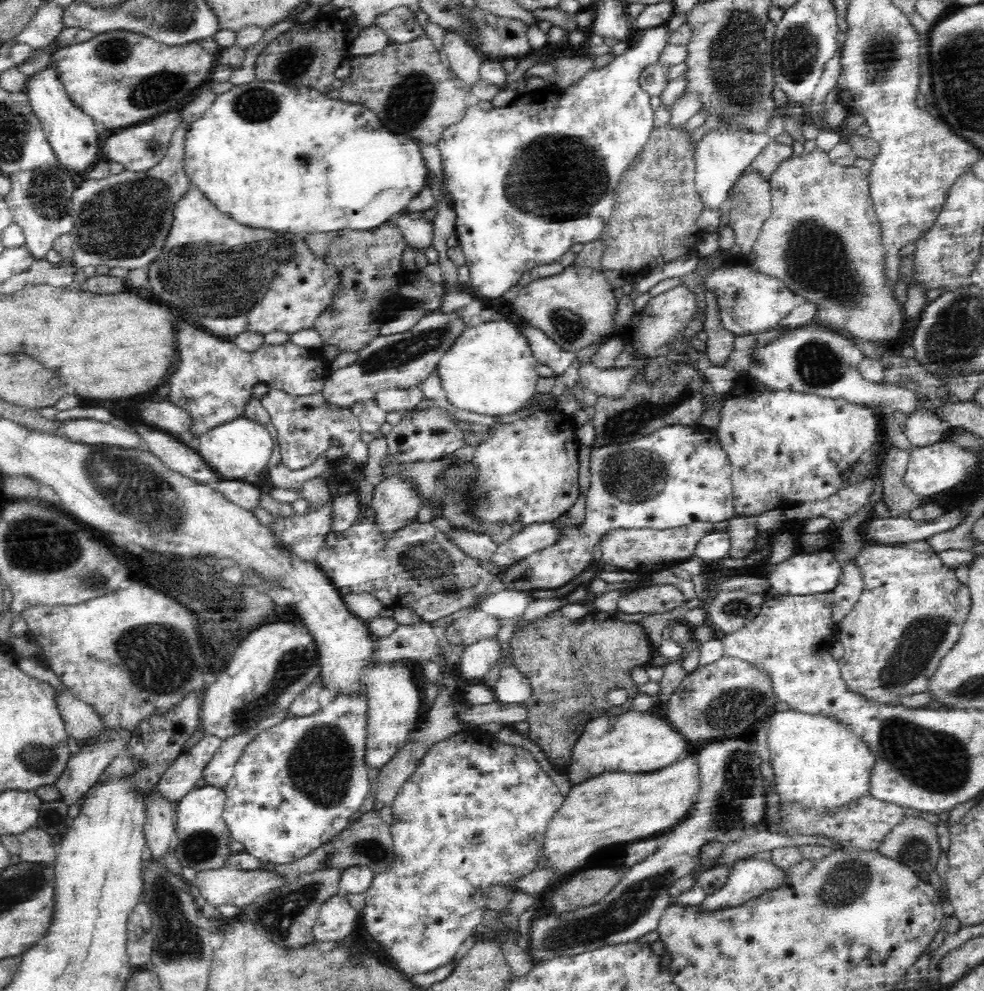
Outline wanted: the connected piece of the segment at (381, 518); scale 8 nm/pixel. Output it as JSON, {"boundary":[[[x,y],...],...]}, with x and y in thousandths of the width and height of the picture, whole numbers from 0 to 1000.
{"boundary":[[[405,478],[381,490],[376,509],[381,517],[380,530],[388,535],[390,543],[398,542],[409,530],[422,525],[427,511],[426,493]]]}

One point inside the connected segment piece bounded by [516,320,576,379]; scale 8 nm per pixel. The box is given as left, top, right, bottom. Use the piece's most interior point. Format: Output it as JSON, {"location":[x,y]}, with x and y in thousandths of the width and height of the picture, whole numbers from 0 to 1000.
{"location":[556,355]}

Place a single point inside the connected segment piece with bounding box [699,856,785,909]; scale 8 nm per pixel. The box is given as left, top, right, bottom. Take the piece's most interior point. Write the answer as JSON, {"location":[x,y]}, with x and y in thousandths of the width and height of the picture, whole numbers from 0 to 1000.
{"location":[761,885]}

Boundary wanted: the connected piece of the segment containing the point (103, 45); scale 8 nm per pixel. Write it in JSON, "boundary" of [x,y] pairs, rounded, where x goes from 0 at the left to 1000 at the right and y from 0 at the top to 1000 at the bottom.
{"boundary":[[[117,30],[96,34],[86,42],[64,44],[52,54],[51,65],[60,74],[71,101],[85,115],[93,117],[108,129],[126,129],[150,124],[171,112],[184,113],[203,95],[207,86],[215,81],[213,77],[221,59],[222,53],[209,51],[201,42],[176,47],[142,33]]]}

